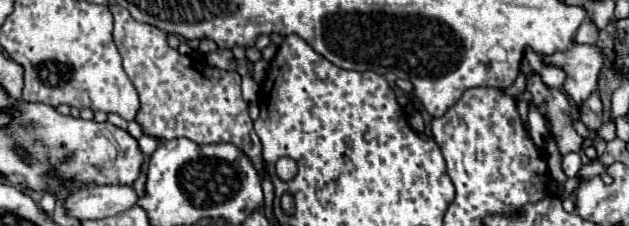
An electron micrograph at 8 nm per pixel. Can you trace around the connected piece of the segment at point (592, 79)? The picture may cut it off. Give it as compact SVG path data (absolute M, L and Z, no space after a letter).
M572 43L572 47L564 53L544 57L544 63L556 65L566 71L568 79L564 83L564 89L578 105L582 105L592 93L600 91L598 77L604 67L604 61L606 57L600 47L588 47L578 43Z

